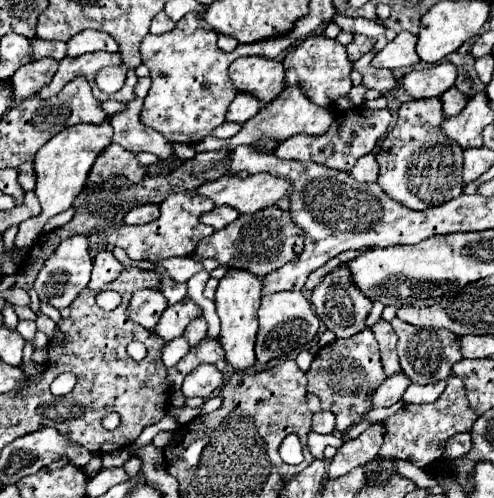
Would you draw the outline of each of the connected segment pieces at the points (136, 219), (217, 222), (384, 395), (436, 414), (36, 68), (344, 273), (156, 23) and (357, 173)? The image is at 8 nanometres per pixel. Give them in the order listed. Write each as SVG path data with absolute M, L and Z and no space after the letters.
M144 204L144 206L138 206L134 210L130 210L126 216L124 216L124 224L150 224L154 220L158 220L160 216L160 208L156 204Z
M216 206L212 212L208 212L208 216L202 216L204 224L212 226L214 230L226 228L236 218L238 218L238 212L234 208L228 208L228 206Z
M404 374L402 376L390 376L390 378L386 378L384 384L378 386L372 392L372 396L370 396L372 398L370 408L386 408L386 406L396 404L402 398L402 394L408 388L408 384L410 384L410 380Z
M450 376L446 390L440 394L436 402L420 404L420 406L408 404L388 418L384 444L380 448L380 458L400 458L400 460L412 462L418 468L424 468L434 460L442 458L444 442L448 438L460 432L470 432L476 418L478 414L472 410L466 398L464 380L460 380L458 376Z
M34 60L30 64L26 64L24 68L20 68L14 76L12 76L12 86L14 86L14 102L20 102L24 98L36 96L44 86L48 86L48 82L52 80L52 76L58 70L58 62L56 60Z
M344 266L332 270L322 280L322 284L316 290L312 290L312 304L320 320L326 324L326 328L332 330L338 338L350 338L364 330L366 316L372 310L372 302L362 292L356 292L356 288L352 288L352 282L348 280L348 268Z
M160 12L160 14L152 20L150 32L152 32L152 34L162 34L162 32L168 32L168 30L172 30L172 28L174 28L174 22L172 22L164 12Z
M374 154L362 156L362 158L352 166L350 174L352 174L358 182L376 182L376 176L378 176L378 162L376 162Z

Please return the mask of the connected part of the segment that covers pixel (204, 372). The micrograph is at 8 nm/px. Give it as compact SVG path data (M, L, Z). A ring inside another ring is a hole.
M202 364L200 368L196 368L184 378L182 394L184 398L192 398L192 396L210 398L210 394L218 390L222 384L224 384L224 374L214 364Z

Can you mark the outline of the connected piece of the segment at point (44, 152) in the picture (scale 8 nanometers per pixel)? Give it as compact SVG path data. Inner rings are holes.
M106 120L102 124L76 124L72 128L66 128L60 134L56 134L52 140L48 140L48 144L44 144L44 148L40 148L40 152L34 158L34 166L36 166L36 174L38 174L34 192L42 204L42 214L36 218L28 218L26 222L20 224L20 230L16 234L18 248L30 246L34 242L34 238L42 234L44 224L52 216L56 216L58 212L64 212L66 208L72 206L74 198L82 192L82 188L86 184L88 172L90 172L96 156L108 144L112 144L112 136L114 136L114 130L110 126L110 120Z

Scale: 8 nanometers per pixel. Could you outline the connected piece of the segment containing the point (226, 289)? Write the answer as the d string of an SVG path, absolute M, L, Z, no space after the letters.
M230 270L216 290L216 312L222 320L220 346L224 348L224 358L234 372L244 372L256 364L254 342L258 332L258 306L260 306L260 284L258 276L244 270Z

